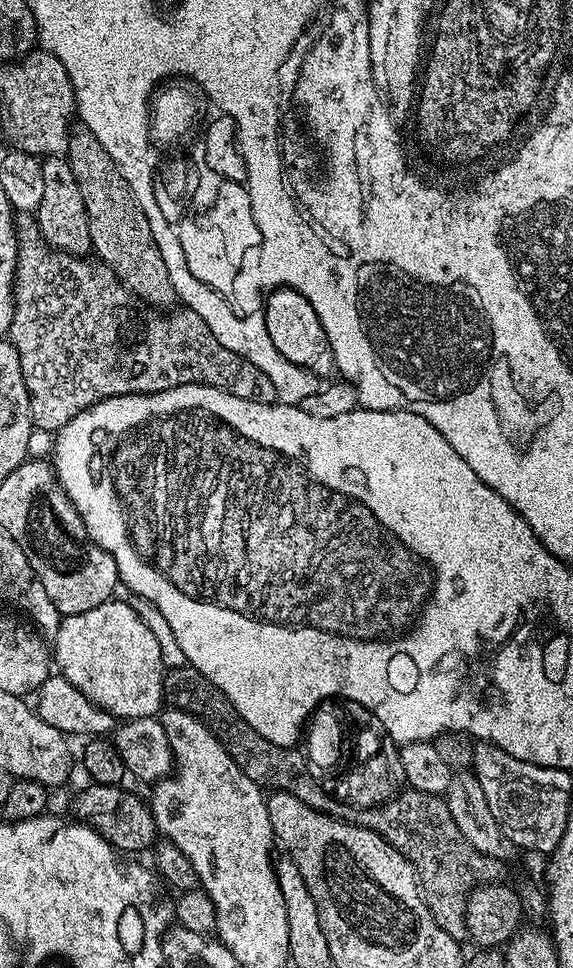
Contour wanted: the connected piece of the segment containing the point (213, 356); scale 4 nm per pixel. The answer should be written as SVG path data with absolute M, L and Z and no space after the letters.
M31 215L16 216L16 239L20 245L12 293L16 305L8 336L22 362L22 378L26 378L32 399L32 422L39 431L41 428L55 434L83 408L111 396L161 392L183 384L214 386L226 390L226 394L234 394L234 398L246 398L250 402L277 403L274 382L270 382L268 373L250 362L243 351L226 350L226 346L218 342L213 325L202 322L194 310L176 306L168 310L173 312L163 316L160 313L163 311L137 300L131 290L121 284L114 270L99 259L81 258L51 248L40 237L40 228Z

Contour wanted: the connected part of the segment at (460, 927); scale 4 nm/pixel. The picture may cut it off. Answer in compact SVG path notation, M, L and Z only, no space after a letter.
M404 790L396 797L394 807L396 807L396 816L392 816L391 807L388 806L361 807L358 822L362 827L370 828L379 836L386 837L391 844L396 845L396 849L410 863L416 865L416 874L422 885L422 895L428 904L428 909L434 914L434 922L438 922L438 926L442 926L442 930L446 930L446 934L450 934L450 938L454 938L458 942L467 941L466 906L468 905L468 895L485 882L499 881L503 877L500 875L506 868L505 861L483 856L478 850L474 850L474 846L470 846L470 842L466 840L466 834L462 834L462 830L458 830L458 826L454 822L454 814L450 814L450 806L444 796L435 796L417 790Z

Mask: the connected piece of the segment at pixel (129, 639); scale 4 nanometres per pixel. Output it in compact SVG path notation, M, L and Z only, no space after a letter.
M115 600L108 601L82 614L65 616L60 621L54 643L54 664L59 675L65 676L71 684L78 686L90 702L106 710L117 721L137 720L156 716L165 703L164 678L166 661L162 658L160 646L147 624L130 605Z

